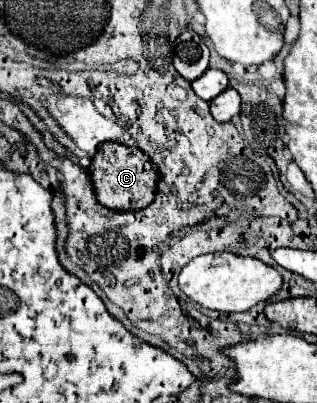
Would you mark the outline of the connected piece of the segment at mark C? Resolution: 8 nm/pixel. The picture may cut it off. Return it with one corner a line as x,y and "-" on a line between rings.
105,142
93,156
93,162
89,166
89,174
95,182
95,196
99,204
103,204
109,210
143,210
147,204
155,200
157,184
159,184
159,170
149,160
141,148
117,144
117,142

